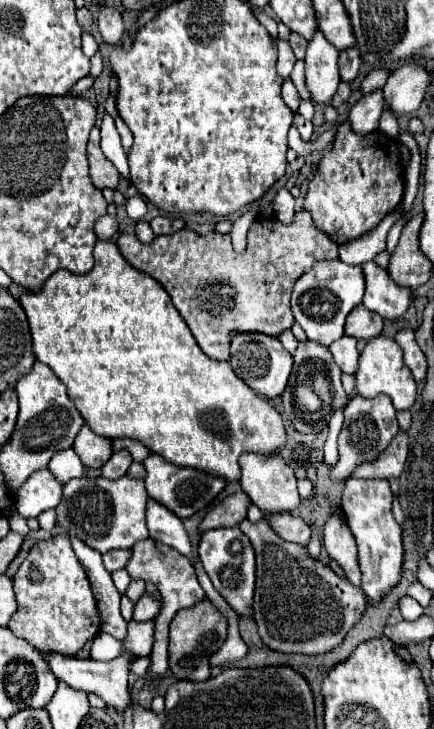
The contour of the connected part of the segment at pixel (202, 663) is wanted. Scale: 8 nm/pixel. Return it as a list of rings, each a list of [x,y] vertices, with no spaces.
[[[204,598],[202,602],[180,610],[172,624],[168,634],[168,668],[170,674],[176,680],[190,680],[190,682],[202,682],[210,678],[210,656],[220,650],[220,646],[226,640],[226,618],[214,608],[214,604]]]

